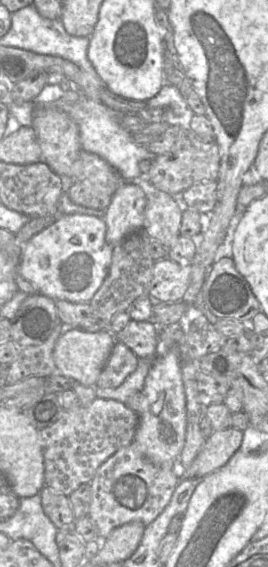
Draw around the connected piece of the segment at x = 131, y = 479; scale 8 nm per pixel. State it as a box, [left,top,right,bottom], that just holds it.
[89,442,179,540]

